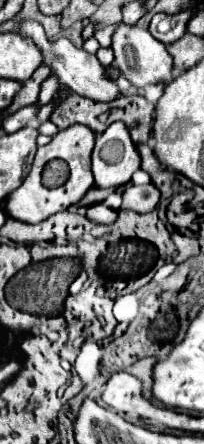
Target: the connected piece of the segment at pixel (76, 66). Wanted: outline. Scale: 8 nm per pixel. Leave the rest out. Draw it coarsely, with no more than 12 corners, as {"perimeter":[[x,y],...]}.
{"perimeter":[[24,19],[16,29],[44,51],[60,83],[94,101],[118,97],[96,55]]}

